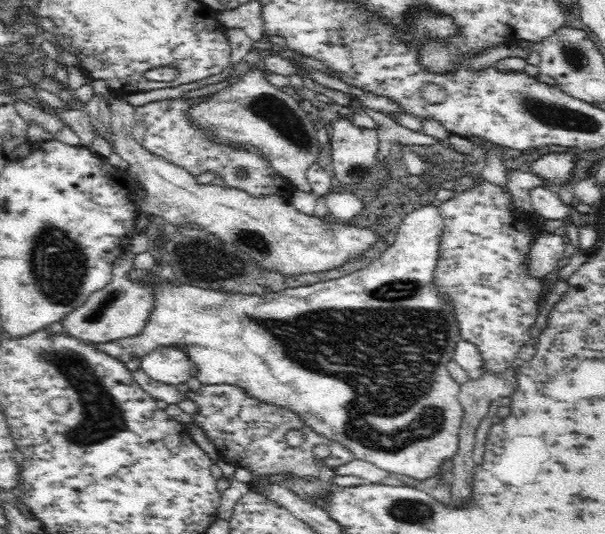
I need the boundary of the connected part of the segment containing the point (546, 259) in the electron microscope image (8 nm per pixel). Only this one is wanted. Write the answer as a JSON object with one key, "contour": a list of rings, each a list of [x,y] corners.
{"contour":[[[540,233],[529,251],[527,269],[536,277],[546,276],[559,269],[566,259],[569,249],[565,237],[557,234]]]}

